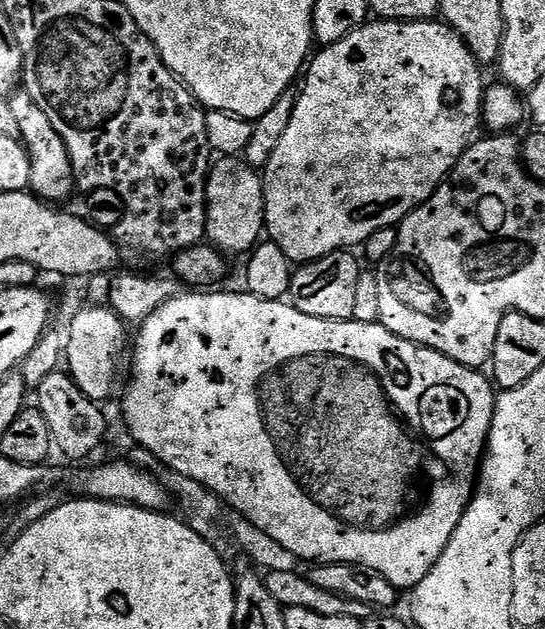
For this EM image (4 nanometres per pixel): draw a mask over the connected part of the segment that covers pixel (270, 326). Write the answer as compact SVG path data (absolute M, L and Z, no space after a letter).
M212 289L207 293L188 294L192 295L181 293L170 301L166 301L166 305L156 307L145 317L144 322L139 324L137 331L140 332L137 335L135 332L134 342L130 347L132 376L129 377L128 388L124 391L124 423L128 426L129 433L132 434L133 444L137 448L148 450L157 458L158 463L165 468L174 470L176 473L182 473L183 476L198 481L198 484L205 486L208 491L218 496L221 501L234 508L253 527L257 527L262 533L269 535L273 544L279 550L281 547L282 550L289 551L290 554L297 555L300 559L309 559L309 564L312 565L350 563L354 567L365 567L367 571L373 571L382 577L386 577L386 581L390 581L390 585L394 585L398 589L417 587L422 581L422 577L426 577L426 573L430 573L430 569L434 569L434 565L438 561L438 557L442 557L446 545L450 545L450 537L454 537L454 529L458 529L458 521L462 521L462 513L466 513L466 509L472 500L472 493L476 489L476 477L480 474L480 461L484 457L485 447L488 446L488 434L490 433L490 425L496 408L497 392L494 390L493 380L483 370L458 365L458 361L450 361L450 357L446 357L434 349L411 343L394 333L390 333L380 322L358 323L342 319L319 319L294 309L291 302L288 301L263 299L250 294L243 295L242 293L228 292L225 289Z

